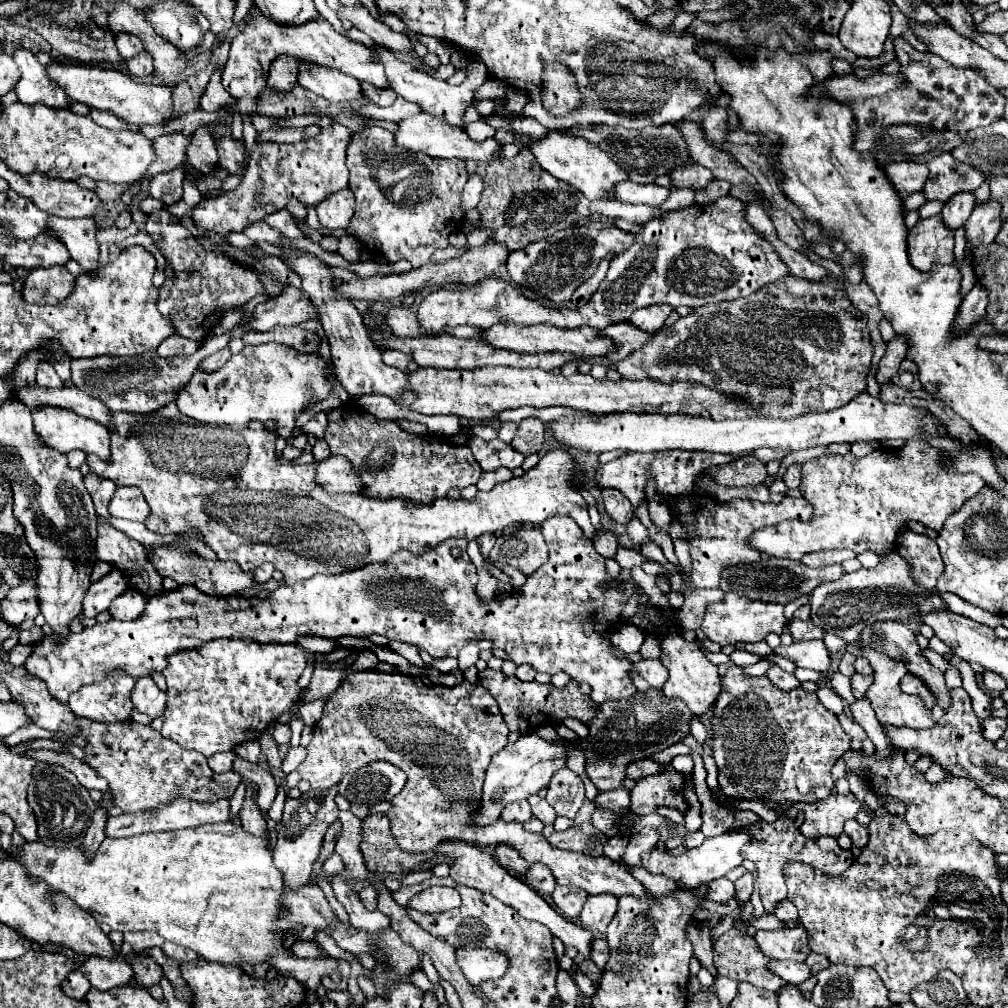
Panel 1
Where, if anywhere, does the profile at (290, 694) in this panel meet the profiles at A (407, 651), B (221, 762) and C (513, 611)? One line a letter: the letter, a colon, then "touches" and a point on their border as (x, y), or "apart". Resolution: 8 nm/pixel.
A: apart
B: touches (220, 751)
C: touches (225, 638)

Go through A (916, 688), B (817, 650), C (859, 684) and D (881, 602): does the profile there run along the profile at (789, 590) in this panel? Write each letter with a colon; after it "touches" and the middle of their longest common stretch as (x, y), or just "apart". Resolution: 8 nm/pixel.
A: apart
B: apart
C: apart
D: touches (826, 582)

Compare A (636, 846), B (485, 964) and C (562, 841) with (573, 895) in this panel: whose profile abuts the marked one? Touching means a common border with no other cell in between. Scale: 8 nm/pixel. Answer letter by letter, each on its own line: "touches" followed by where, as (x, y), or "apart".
A: apart
B: apart
C: apart

